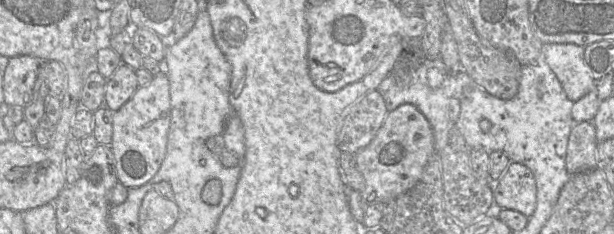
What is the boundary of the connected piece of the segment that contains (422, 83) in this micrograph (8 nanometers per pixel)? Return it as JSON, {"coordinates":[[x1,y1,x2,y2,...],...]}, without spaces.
{"coordinates":[[438,57,435,59,424,59,422,64,413,74,412,83,407,87,400,87,395,82,393,75,388,75,378,86,377,91,382,95,388,112,393,111,402,104,416,106,428,120,433,134,435,151,441,151,448,144,449,130,455,126,449,115,449,104,451,99,461,99,466,86,474,82,465,72,451,74,443,61]]}

